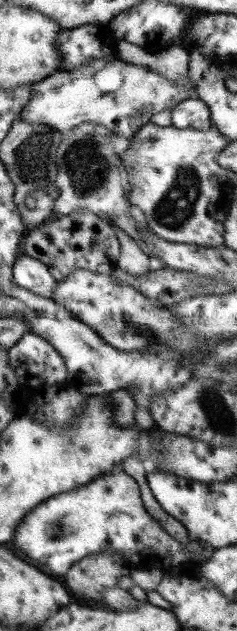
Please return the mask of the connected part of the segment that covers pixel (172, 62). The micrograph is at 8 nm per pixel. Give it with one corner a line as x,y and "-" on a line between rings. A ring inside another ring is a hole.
123,40
114,41
113,45
115,55
119,60
123,60
125,63
142,65
165,78
165,80
171,81
173,86
183,86
183,78
188,74
188,49
186,47
179,48
179,46
168,45
163,49
146,50

